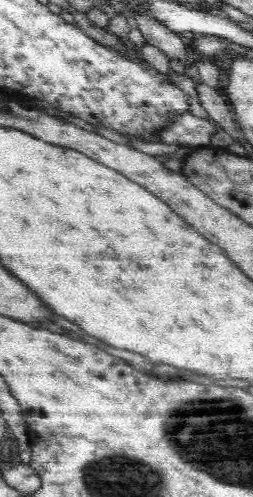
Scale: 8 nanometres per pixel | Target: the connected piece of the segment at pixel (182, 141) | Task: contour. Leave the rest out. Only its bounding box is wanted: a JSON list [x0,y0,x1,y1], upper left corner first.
[155,113,216,149]

